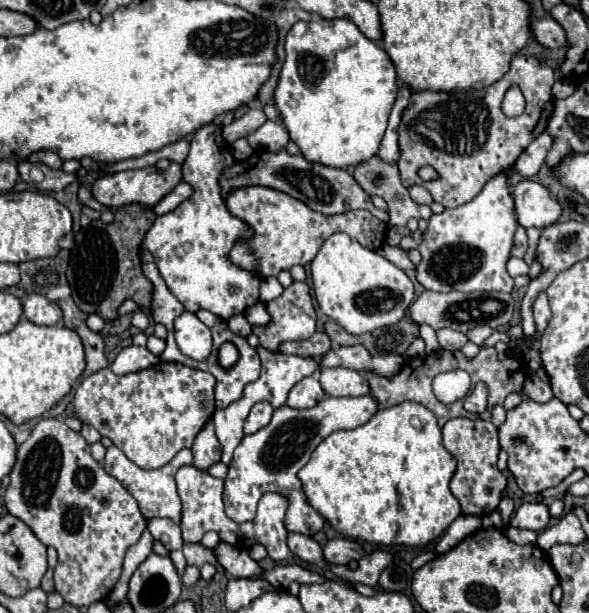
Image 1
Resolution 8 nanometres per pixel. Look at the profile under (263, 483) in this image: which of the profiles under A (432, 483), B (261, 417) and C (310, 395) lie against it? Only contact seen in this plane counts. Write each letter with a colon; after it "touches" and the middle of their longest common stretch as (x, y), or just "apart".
A: touches (309, 458)
B: touches (263, 426)
C: touches (306, 407)

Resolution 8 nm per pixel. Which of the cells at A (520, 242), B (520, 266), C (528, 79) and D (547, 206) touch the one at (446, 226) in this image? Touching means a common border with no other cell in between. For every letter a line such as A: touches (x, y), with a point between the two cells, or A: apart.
A: touches (513, 237)
B: touches (507, 270)
C: touches (477, 194)
D: touches (514, 206)

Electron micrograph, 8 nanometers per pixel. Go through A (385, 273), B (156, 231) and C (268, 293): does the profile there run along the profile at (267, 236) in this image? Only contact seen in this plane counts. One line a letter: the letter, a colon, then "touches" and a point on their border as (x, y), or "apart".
A: touches (349, 237)
B: touches (240, 239)
C: touches (268, 276)

